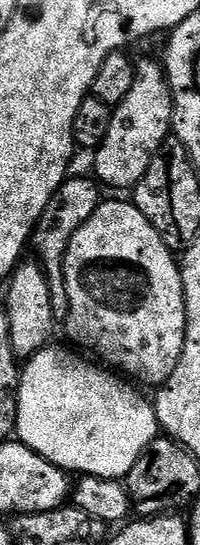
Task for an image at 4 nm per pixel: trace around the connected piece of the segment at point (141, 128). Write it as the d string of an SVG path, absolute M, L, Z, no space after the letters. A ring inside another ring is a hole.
M138 59L136 65L137 73L135 82L131 85L131 94L127 94L127 98L123 98L123 102L113 108L111 130L95 150L95 176L106 189L136 188L147 174L149 163L153 161L155 154L171 136L173 95L169 81L165 79L165 69L153 60Z

